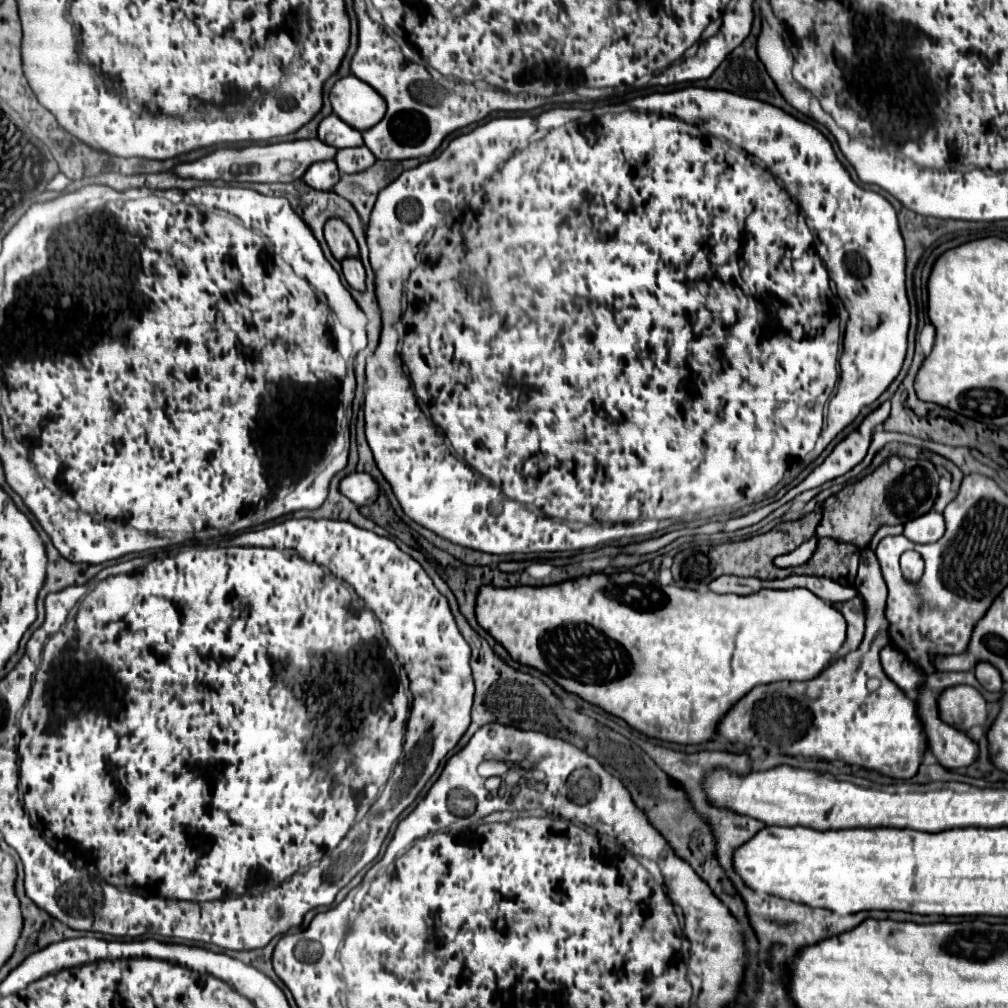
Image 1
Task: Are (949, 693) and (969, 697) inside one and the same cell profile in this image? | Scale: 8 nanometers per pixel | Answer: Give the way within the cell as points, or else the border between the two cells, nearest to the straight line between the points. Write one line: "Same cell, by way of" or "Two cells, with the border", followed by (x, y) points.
Same cell, by way of (959, 692)

